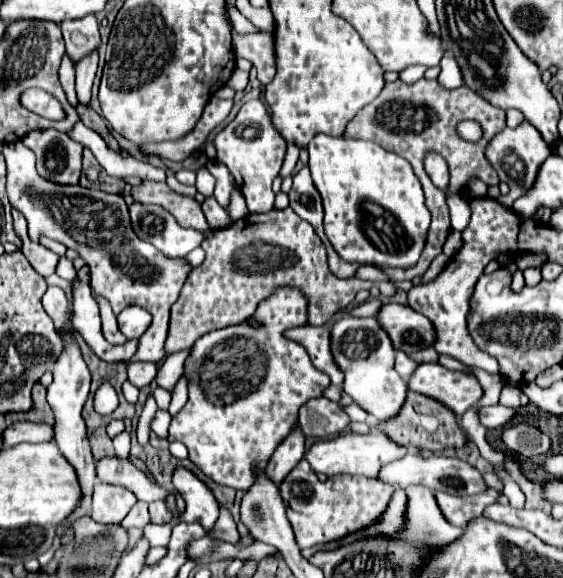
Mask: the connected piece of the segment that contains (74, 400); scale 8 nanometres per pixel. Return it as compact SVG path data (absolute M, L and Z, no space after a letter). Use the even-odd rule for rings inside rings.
M71 324L67 328L67 342L65 342L65 350L63 354L59 356L59 360L55 362L55 368L53 368L53 384L47 388L47 402L55 414L55 442L61 450L61 454L73 464L75 472L79 474L79 484L83 488L83 498L77 506L77 510L73 512L73 516L67 520L67 522L73 522L75 518L83 516L89 512L91 508L91 492L93 492L93 484L97 480L97 474L95 474L95 458L91 454L91 446L89 446L89 438L87 438L87 426L83 422L83 416L81 416L81 410L83 410L83 404L87 400L87 394L89 394L89 382L91 382L91 376L89 376L89 370L83 362L83 356L81 356L81 350L73 338L73 332L71 332Z

